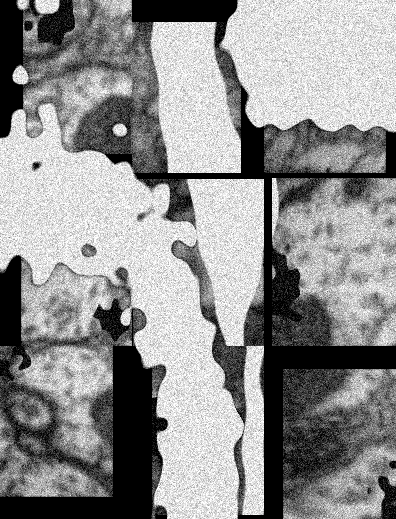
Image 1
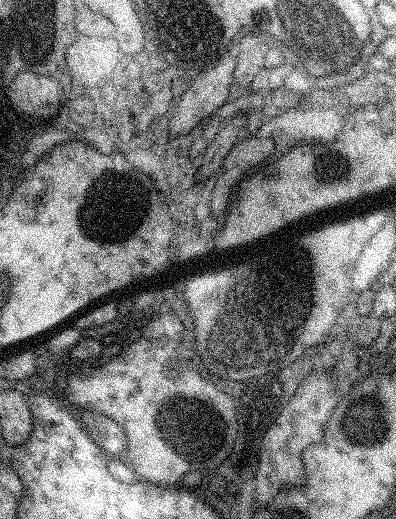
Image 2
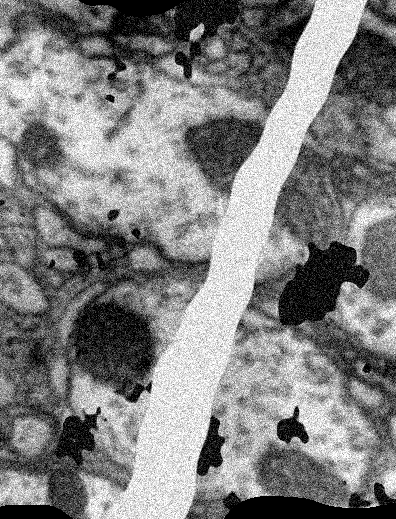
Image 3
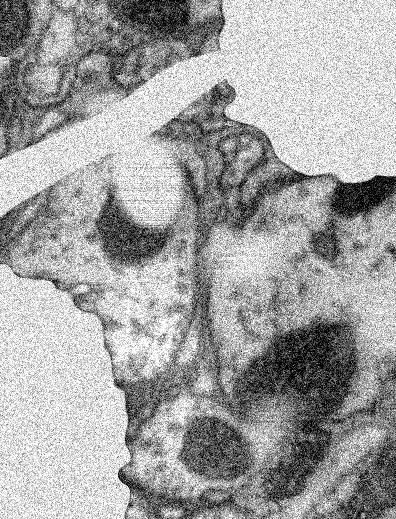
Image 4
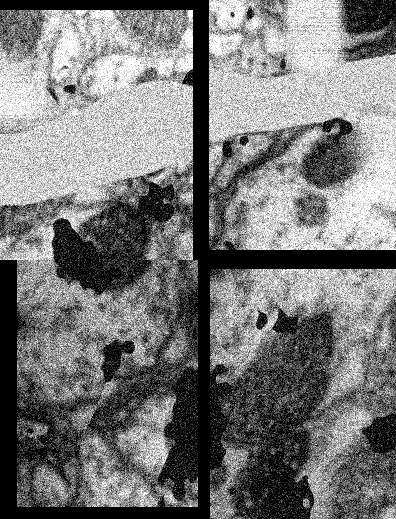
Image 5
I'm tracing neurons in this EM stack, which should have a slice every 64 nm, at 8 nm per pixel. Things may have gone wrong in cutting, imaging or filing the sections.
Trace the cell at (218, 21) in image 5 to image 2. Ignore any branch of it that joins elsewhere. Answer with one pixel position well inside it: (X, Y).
(251, 59)

